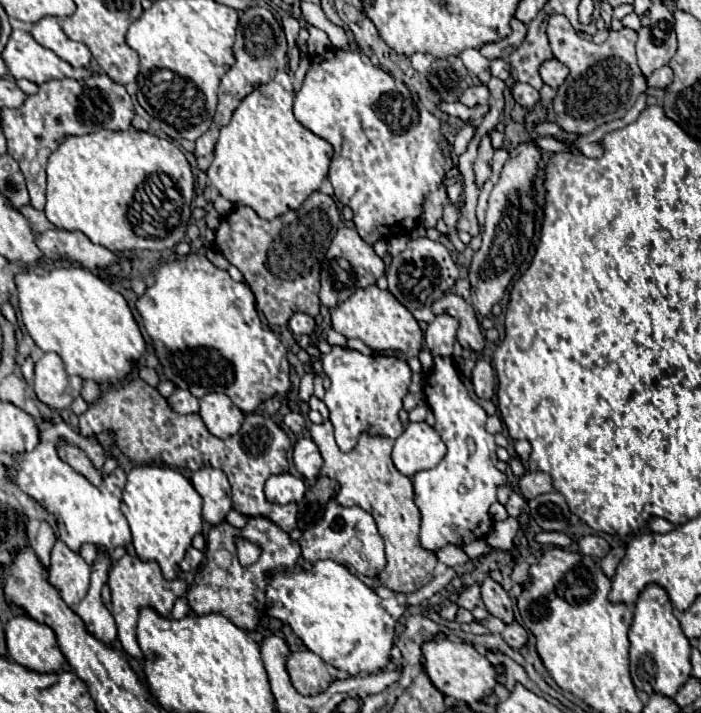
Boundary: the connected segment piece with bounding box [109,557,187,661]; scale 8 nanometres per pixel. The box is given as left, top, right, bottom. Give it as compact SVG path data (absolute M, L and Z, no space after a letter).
M121 557L111 573L109 573L109 587L111 587L111 593L113 593L113 617L115 617L115 623L117 623L117 633L119 633L119 641L123 645L123 649L135 657L137 661L145 661L145 655L143 651L139 649L139 643L137 643L137 637L135 637L135 629L137 629L137 619L139 619L139 611L143 607L151 607L155 609L161 617L169 617L171 613L171 607L175 603L175 599L183 597L185 591L187 591L187 585L185 581L181 579L175 579L175 581L165 581L161 571L159 571L159 565L155 561L141 561L137 557Z

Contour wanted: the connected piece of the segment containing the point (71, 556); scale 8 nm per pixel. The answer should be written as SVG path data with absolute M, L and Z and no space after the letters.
M55 541L51 551L49 583L59 591L61 599L75 607L87 595L91 567L81 559L79 553L67 549L63 541Z

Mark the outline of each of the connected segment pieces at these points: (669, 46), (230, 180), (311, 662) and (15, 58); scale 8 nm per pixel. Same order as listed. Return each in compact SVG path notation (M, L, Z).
M655 1L651 5L651 23L639 29L637 41L637 59L645 77L655 69L669 63L675 55L677 37L675 37L675 19L667 5Z
M279 71L269 83L253 89L235 109L229 125L221 127L215 143L215 157L207 169L207 177L221 197L229 199L233 205L247 205L255 209L255 213L263 219L275 219L289 209L297 209L313 191L321 187L333 157L333 147L295 119L293 97L293 83L287 71Z
M311 651L291 653L287 657L287 671L295 689L303 695L317 695L333 683L329 667Z
M15 29L11 33L9 43L3 51L3 61L15 79L29 79L37 85L51 79L87 79L95 75L91 67L71 67L63 59L59 59L51 49L41 47L29 31L21 29Z

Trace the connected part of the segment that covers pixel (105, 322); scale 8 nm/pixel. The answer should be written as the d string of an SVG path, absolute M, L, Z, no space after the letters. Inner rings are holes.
M55 267L51 271L33 273L25 271L15 277L17 289L19 289L19 307L23 313L23 323L31 335L31 339L37 343L37 347L45 353L53 351L57 353L69 375L77 375L81 379L91 379L95 383L109 383L115 385L121 379L125 379L135 361L145 351L145 339L139 331L137 321L133 319L133 313L125 301L125 297L117 291L113 291L105 281L101 281L97 275L93 275L89 269L83 267Z

